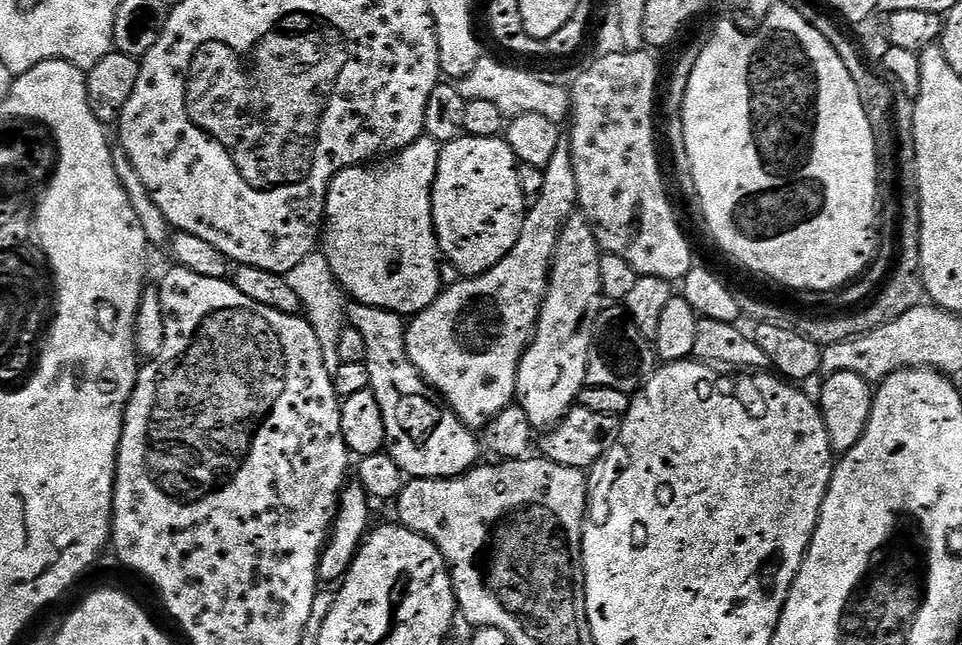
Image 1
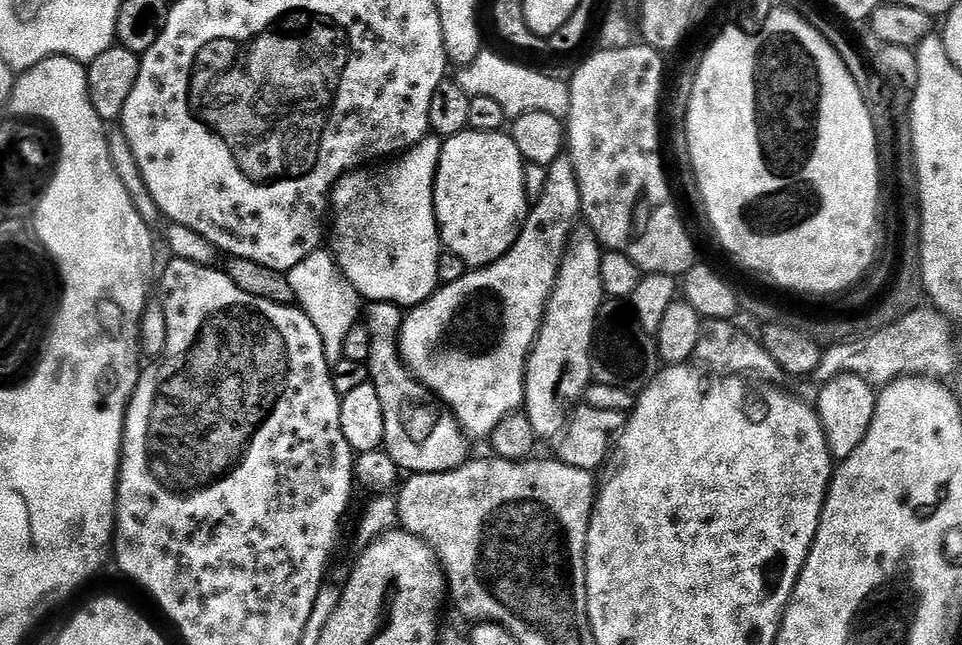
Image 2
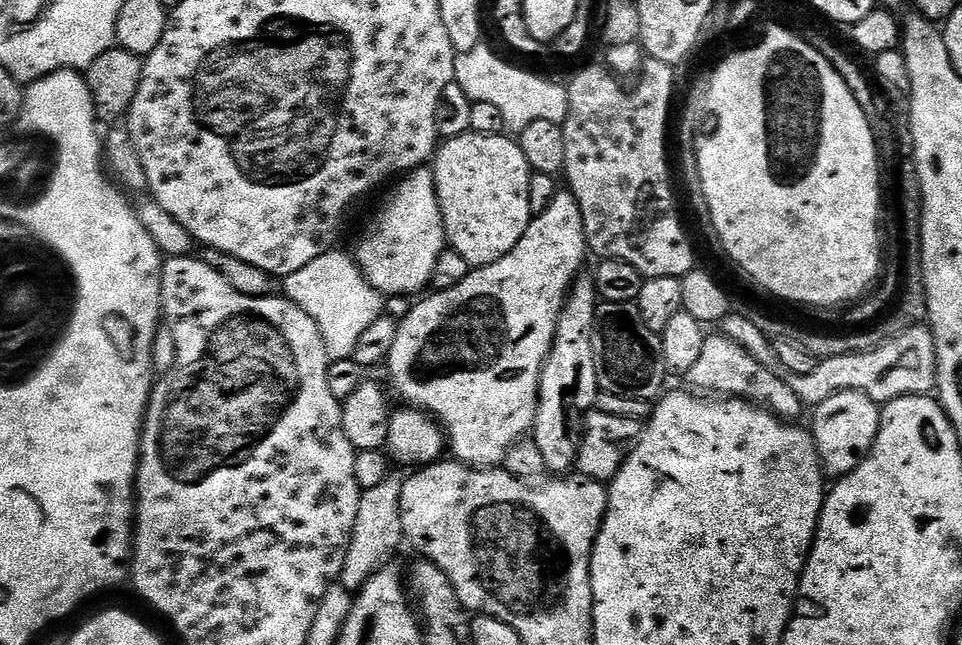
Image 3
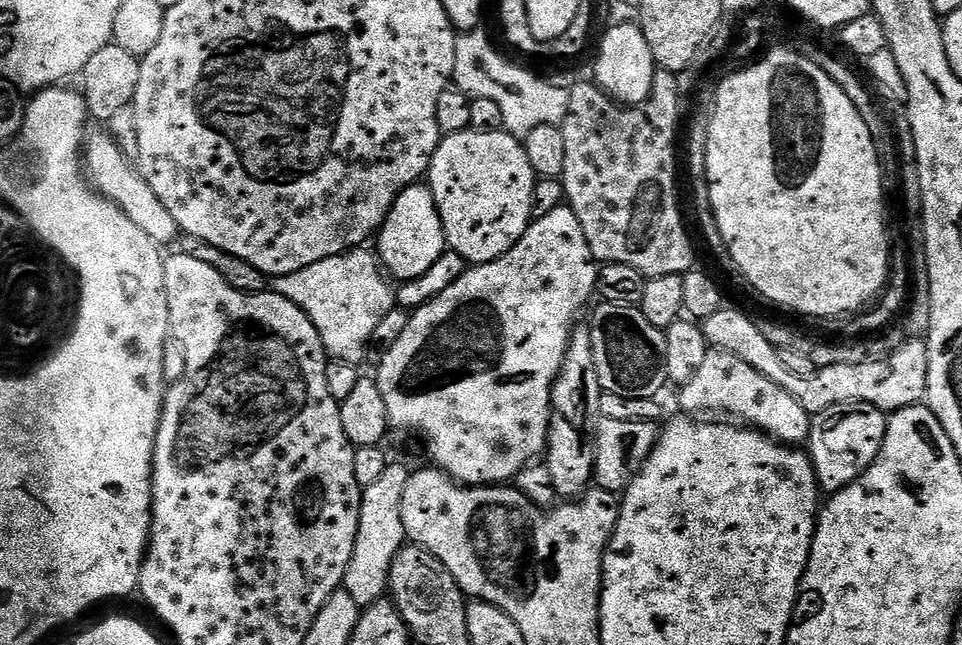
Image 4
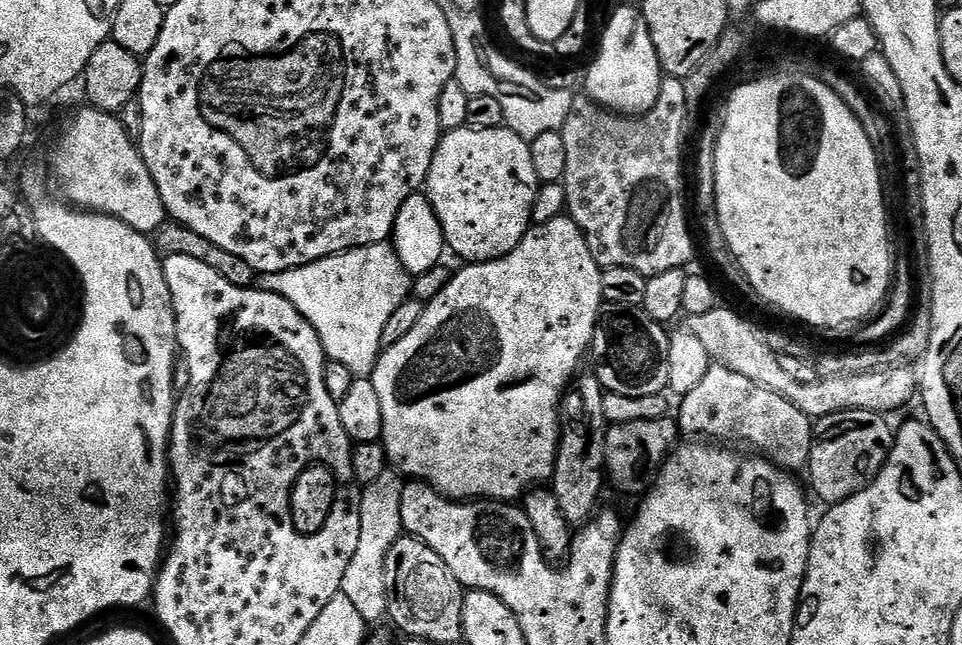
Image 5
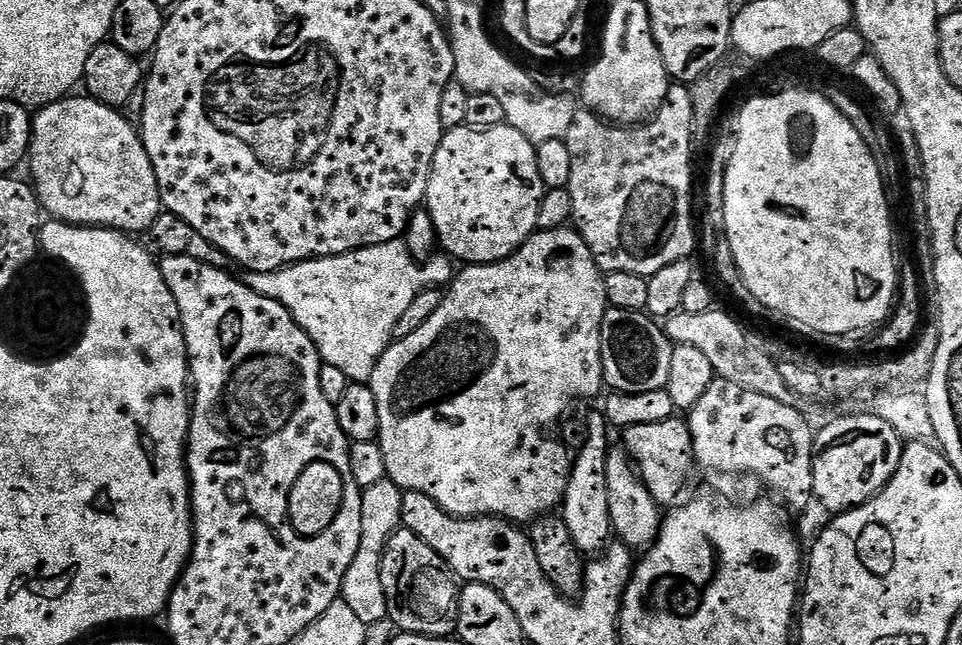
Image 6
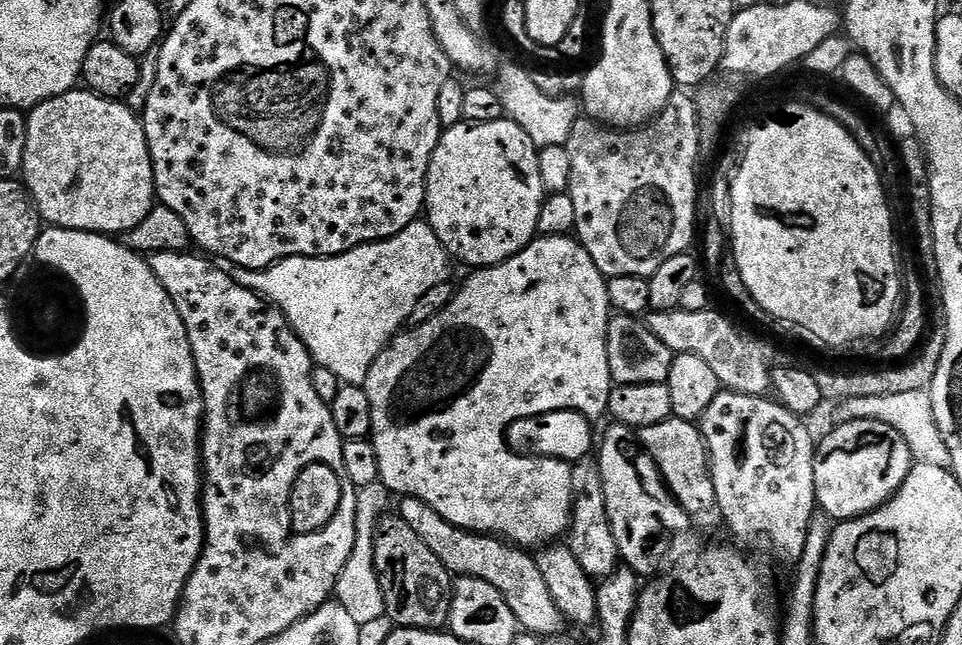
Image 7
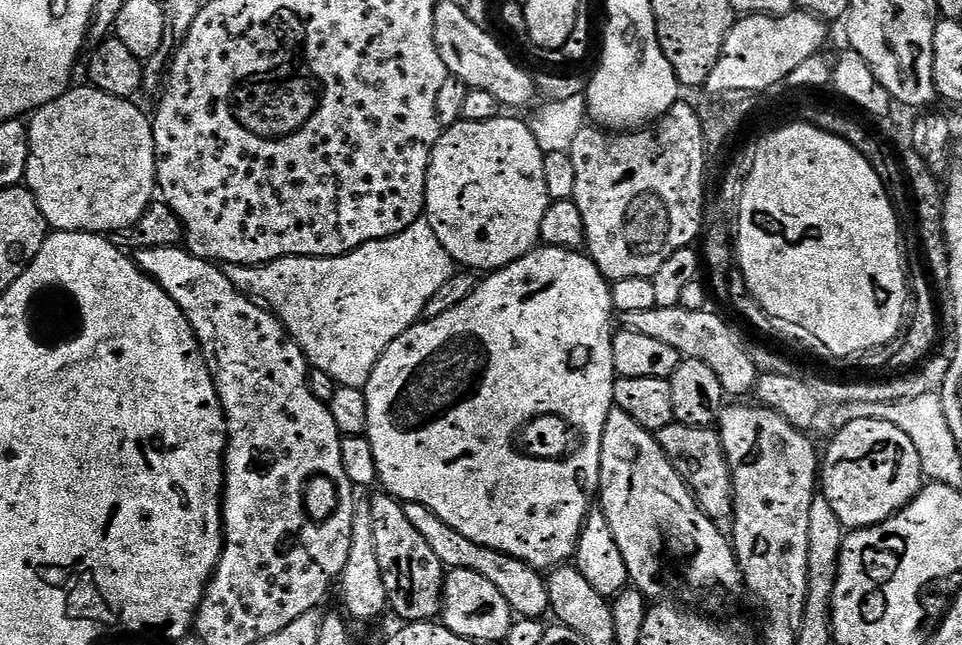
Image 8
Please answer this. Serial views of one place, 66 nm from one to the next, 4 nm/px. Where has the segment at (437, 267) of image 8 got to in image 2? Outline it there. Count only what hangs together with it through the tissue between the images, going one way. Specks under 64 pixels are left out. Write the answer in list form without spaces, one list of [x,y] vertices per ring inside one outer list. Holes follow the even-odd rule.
[[[328,250],[310,254],[310,258],[302,258],[302,262],[298,262],[298,266],[291,268],[286,275],[290,282],[293,301],[300,311],[307,314],[310,322],[314,322],[314,330],[318,330],[322,338],[322,346],[329,365],[338,363],[339,360],[344,359],[346,334],[350,334],[350,330],[362,316],[360,293],[344,277],[342,270],[336,265],[335,256]]]

